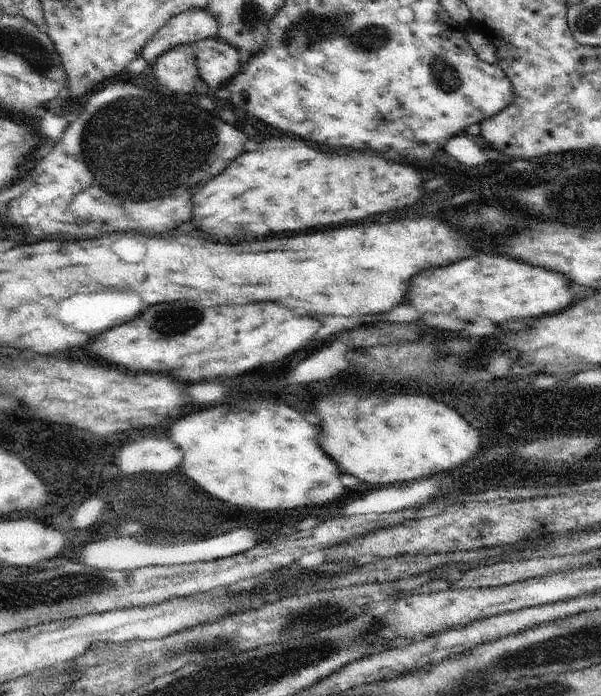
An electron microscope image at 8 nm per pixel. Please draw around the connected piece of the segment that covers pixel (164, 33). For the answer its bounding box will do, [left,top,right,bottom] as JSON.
[139,8,220,65]

